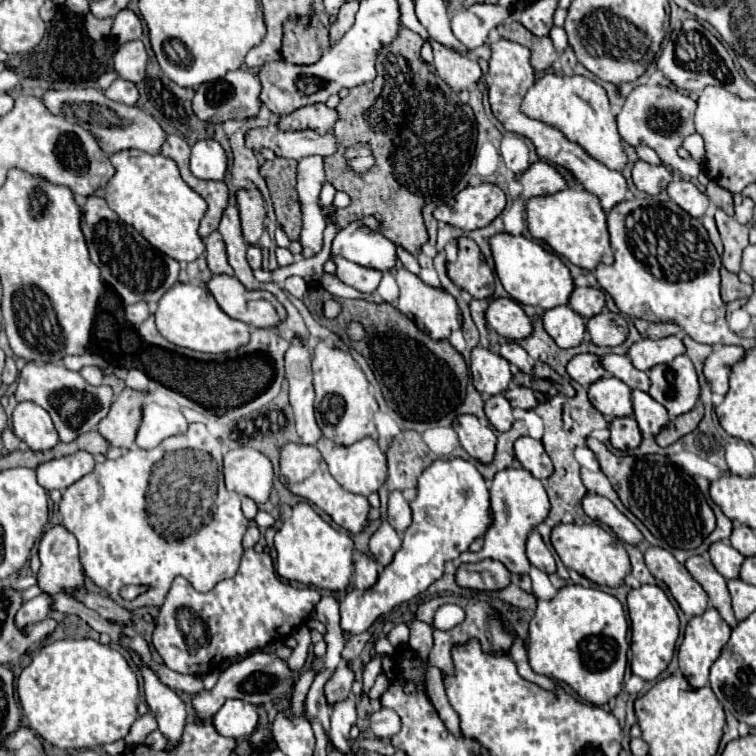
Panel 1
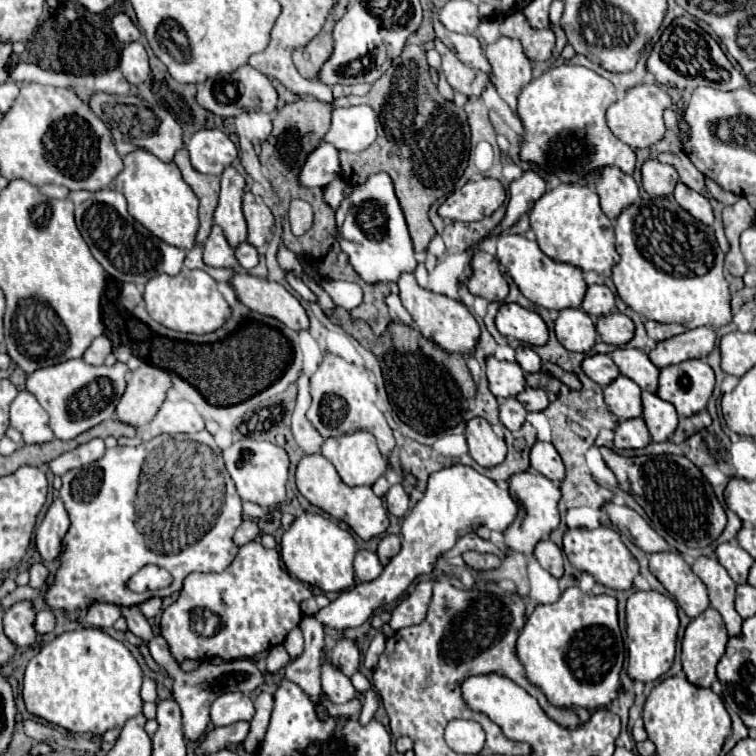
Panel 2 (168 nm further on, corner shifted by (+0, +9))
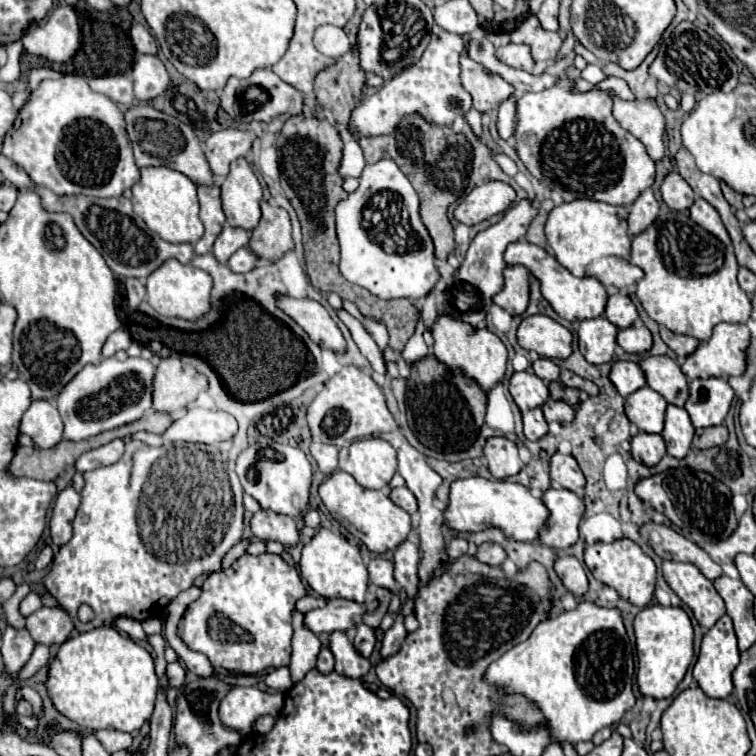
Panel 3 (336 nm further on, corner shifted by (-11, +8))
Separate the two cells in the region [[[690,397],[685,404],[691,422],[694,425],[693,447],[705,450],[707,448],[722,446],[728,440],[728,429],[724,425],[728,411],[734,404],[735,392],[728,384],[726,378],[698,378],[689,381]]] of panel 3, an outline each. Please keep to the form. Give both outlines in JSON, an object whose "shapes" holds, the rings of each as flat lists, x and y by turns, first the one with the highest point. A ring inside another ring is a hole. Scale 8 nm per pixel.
{"shapes":[[[698,378,689,381,690,397,685,404,694,429,719,426,734,404,735,392,726,378]],[[723,423,719,426,695,429,692,444,694,448,705,450,717,446,724,447,726,440,728,440,728,429]]]}

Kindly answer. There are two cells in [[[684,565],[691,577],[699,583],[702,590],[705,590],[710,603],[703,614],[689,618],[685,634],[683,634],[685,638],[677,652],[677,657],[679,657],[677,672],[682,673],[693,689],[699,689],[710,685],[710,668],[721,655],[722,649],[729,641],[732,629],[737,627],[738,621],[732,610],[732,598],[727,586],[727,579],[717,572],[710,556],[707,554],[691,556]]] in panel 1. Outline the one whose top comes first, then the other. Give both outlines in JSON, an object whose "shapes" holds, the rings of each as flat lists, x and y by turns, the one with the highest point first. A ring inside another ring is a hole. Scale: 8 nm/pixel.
{"shapes":[[[707,554,691,556,684,565,691,577,707,593,710,606,717,610,717,613,732,629,737,627,738,621,732,610,732,598,727,586,727,579,717,572,710,556]],[[710,605,700,616,689,618,685,634,683,634,685,638,683,638,677,652,677,657,679,657,677,672,682,673,693,689,710,685,710,668,721,655,722,649,731,637,731,632,732,628,721,618,717,610]]]}

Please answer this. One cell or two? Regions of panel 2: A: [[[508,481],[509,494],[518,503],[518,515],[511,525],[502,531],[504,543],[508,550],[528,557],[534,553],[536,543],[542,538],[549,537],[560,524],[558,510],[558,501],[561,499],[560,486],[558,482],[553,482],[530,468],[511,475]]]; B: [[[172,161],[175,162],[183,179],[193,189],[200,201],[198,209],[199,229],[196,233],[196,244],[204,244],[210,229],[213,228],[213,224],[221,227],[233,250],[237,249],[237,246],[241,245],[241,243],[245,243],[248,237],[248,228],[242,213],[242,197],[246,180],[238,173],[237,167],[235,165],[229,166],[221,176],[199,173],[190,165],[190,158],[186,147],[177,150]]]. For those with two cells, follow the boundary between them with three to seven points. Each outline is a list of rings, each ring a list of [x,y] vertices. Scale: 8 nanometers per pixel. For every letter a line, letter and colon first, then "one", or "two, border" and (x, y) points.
A: one
B: two, border (220, 176), (218, 201), (213, 213), (214, 223)

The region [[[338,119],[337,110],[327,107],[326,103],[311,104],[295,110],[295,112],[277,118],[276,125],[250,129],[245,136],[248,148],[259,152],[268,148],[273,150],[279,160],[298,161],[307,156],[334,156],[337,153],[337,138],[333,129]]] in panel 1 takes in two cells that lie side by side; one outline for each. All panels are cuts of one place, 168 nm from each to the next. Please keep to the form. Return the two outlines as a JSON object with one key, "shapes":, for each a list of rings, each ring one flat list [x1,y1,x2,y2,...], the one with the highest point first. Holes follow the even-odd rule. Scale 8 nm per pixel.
{"shapes":[[[326,103,311,104,295,112,277,118,276,126,282,131,315,130,324,135,333,131,338,119,337,110,327,107]],[[276,125,270,127,257,127,257,129,250,129,245,136,245,143,248,148,259,152,268,148,273,150,279,160,292,160,298,161,307,156,319,155,322,157,334,156,337,153,337,138,332,131,327,134,320,135,315,130,300,130,300,131,282,131]]]}

